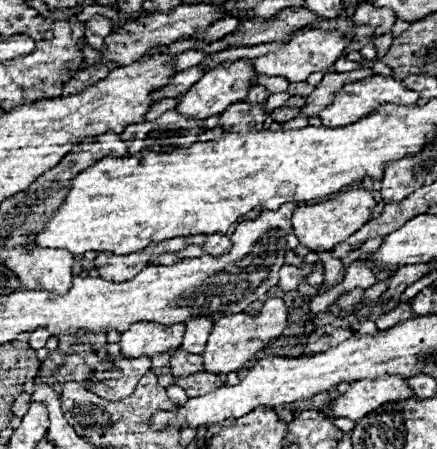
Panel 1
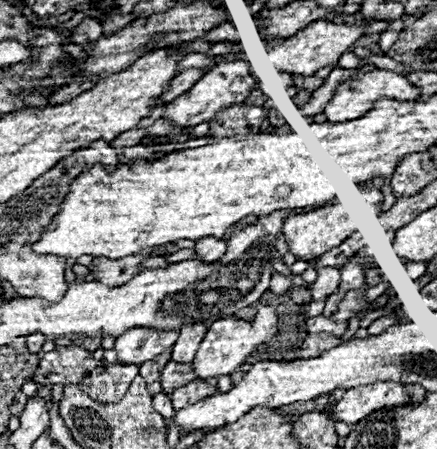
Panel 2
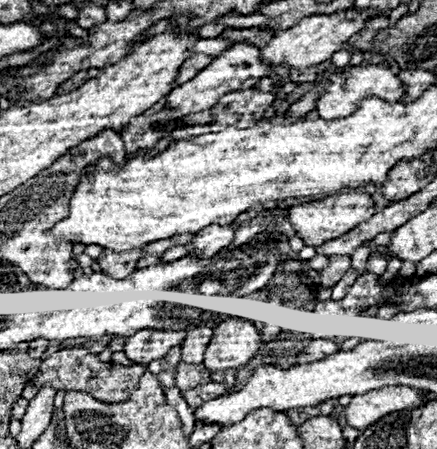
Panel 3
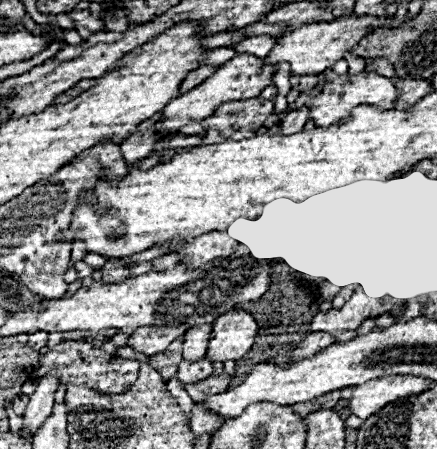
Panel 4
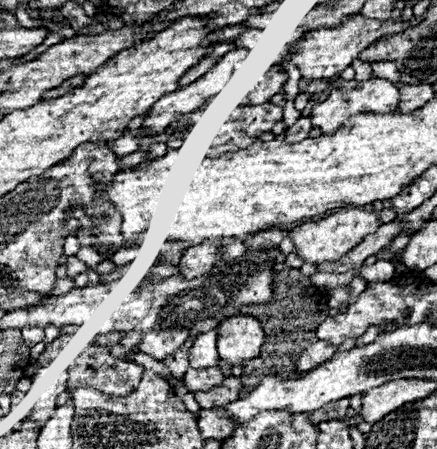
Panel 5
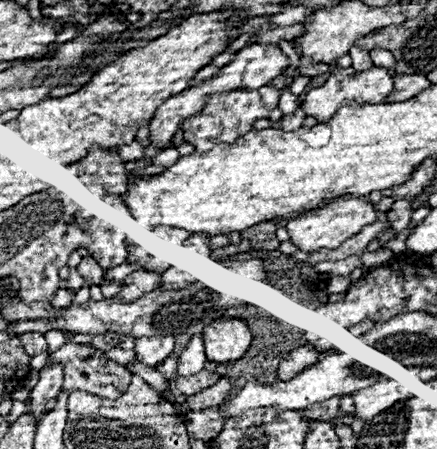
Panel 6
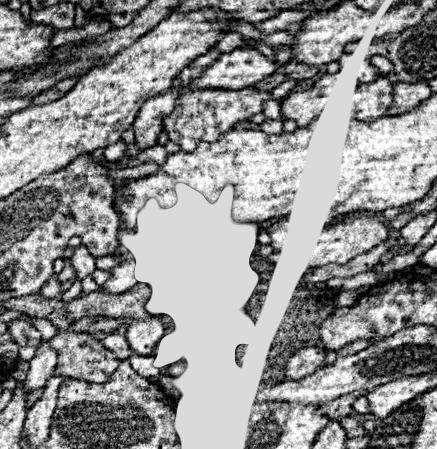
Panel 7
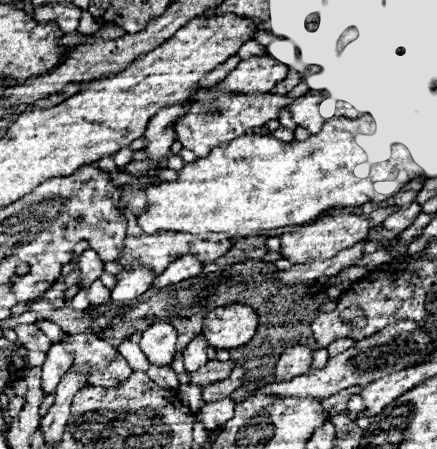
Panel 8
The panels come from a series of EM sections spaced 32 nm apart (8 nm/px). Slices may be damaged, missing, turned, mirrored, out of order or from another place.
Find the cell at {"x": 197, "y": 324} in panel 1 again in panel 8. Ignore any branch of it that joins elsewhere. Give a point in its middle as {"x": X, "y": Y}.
{"x": 196, "y": 355}

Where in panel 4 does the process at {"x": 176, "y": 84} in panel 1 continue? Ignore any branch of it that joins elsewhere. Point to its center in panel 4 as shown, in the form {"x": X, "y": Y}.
{"x": 197, "y": 77}

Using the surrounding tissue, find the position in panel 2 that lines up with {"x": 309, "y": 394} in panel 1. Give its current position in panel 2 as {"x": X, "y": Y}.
{"x": 306, "y": 396}

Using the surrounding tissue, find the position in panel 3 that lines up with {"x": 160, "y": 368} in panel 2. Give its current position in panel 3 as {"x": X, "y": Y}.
{"x": 171, "y": 366}

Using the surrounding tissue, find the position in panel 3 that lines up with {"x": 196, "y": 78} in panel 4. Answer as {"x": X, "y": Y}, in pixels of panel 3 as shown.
{"x": 197, "y": 67}

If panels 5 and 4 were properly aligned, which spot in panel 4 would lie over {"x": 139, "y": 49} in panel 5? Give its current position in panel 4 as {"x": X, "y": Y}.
{"x": 143, "y": 52}

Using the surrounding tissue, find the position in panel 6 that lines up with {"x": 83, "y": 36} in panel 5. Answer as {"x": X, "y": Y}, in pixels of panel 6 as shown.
{"x": 92, "y": 33}

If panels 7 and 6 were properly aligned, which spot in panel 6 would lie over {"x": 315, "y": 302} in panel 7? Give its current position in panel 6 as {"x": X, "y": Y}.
{"x": 309, "y": 290}

